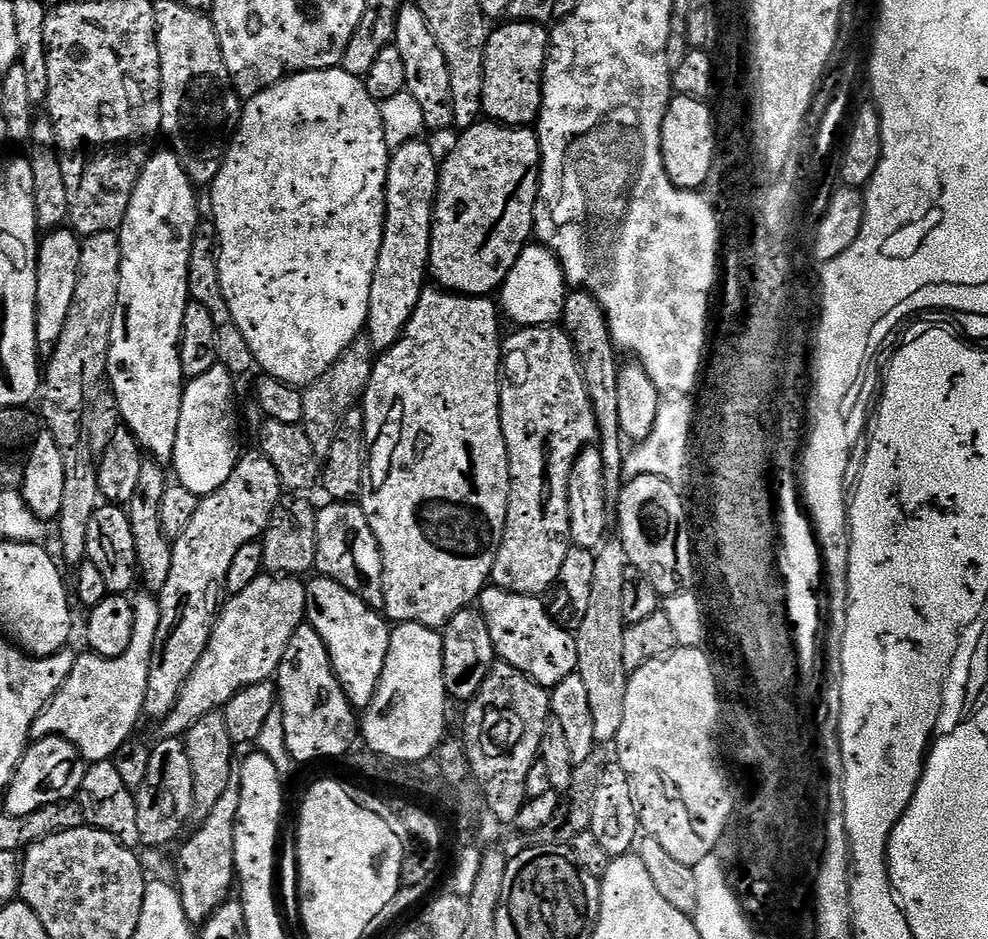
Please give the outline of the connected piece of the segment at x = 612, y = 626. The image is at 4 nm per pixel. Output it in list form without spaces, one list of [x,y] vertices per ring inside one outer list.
[[[618,538],[605,539],[596,552],[594,586],[590,586],[590,610],[582,618],[582,626],[575,629],[578,646],[577,673],[590,698],[591,717],[594,720],[596,744],[611,745],[622,727],[622,710],[626,706],[626,686],[630,673],[622,666],[622,638],[626,627],[623,620],[623,584],[629,579],[628,555]]]

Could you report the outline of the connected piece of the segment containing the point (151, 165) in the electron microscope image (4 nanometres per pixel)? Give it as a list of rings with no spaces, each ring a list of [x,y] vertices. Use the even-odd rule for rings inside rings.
[[[153,151],[148,161],[144,163],[144,169],[141,170],[132,191],[126,218],[118,229],[122,262],[118,282],[118,302],[114,306],[114,322],[110,326],[106,380],[118,398],[118,410],[123,427],[131,430],[141,449],[161,466],[172,463],[174,438],[178,438],[178,414],[182,410],[186,383],[180,361],[182,314],[186,314],[186,306],[190,302],[188,294],[190,250],[196,226],[202,220],[199,210],[196,209],[195,191],[197,192],[197,189],[175,152]]]

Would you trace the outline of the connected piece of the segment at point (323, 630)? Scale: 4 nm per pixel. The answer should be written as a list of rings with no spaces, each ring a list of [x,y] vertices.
[[[317,575],[315,579],[309,579],[304,585],[307,623],[318,630],[330,654],[334,674],[353,709],[363,710],[378,690],[382,666],[386,666],[386,654],[390,650],[392,628],[377,609],[362,602],[362,598],[346,590],[346,586],[322,575]]]

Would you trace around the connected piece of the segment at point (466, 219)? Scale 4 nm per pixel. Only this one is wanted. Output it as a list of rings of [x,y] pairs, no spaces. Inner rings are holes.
[[[481,122],[473,126],[473,128],[463,129],[459,133],[460,141],[456,144],[456,149],[453,150],[452,153],[449,154],[448,157],[443,157],[442,163],[440,164],[440,185],[438,186],[438,190],[436,191],[436,208],[432,212],[432,241],[430,242],[430,254],[428,255],[428,262],[430,265],[430,276],[443,291],[446,292],[454,292],[461,296],[487,296],[491,297],[493,293],[497,291],[503,285],[504,279],[507,278],[508,272],[514,266],[514,262],[518,262],[518,258],[522,254],[522,250],[528,247],[530,241],[534,236],[534,229],[532,226],[532,219],[534,218],[534,210],[536,209],[536,195],[538,194],[538,190],[540,189],[540,137],[536,135],[535,131],[531,127],[528,126],[509,126],[506,124],[497,124],[495,122]]]

